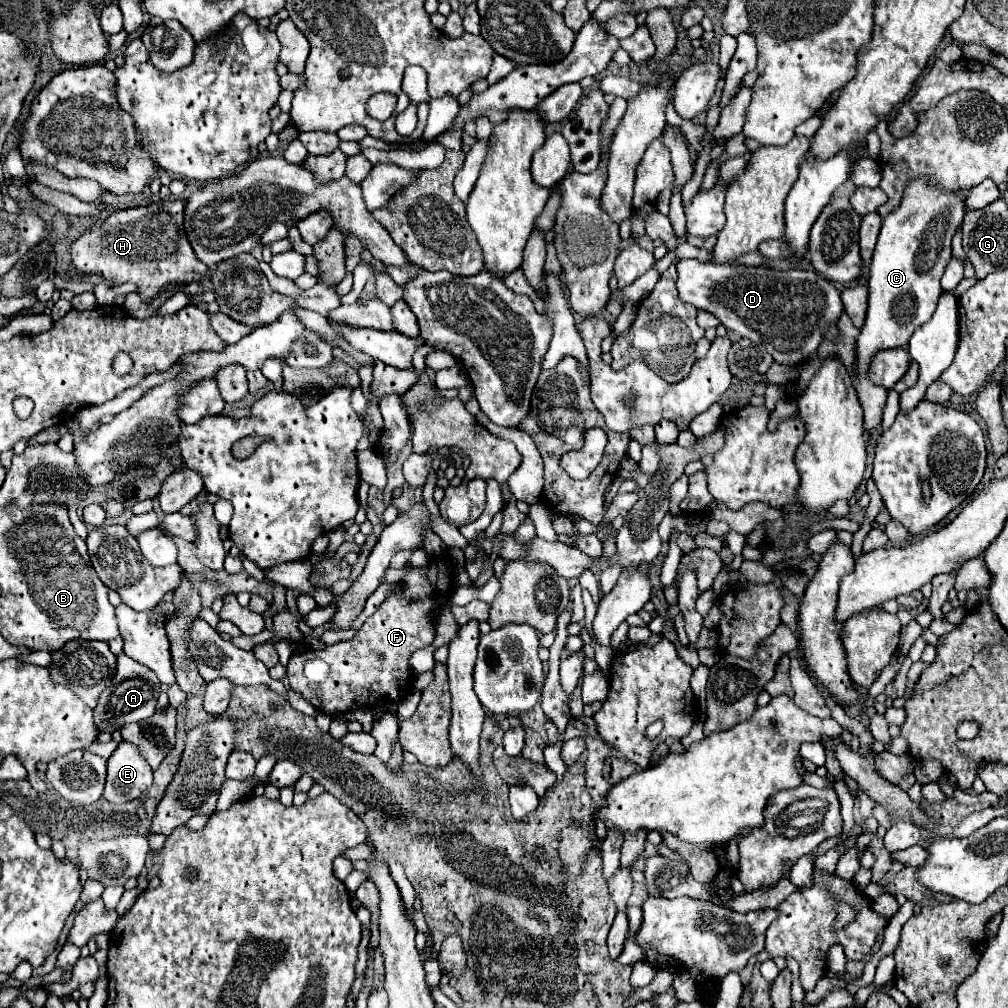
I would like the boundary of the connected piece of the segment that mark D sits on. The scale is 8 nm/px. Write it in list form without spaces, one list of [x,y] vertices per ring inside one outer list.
[[[679,260],[677,262],[677,290],[681,300],[687,304],[693,304],[699,310],[707,310],[713,316],[721,320],[721,324],[739,334],[749,338],[753,344],[763,344],[767,352],[773,356],[777,364],[795,366],[799,364],[807,354],[815,352],[823,328],[827,328],[829,322],[839,320],[843,312],[839,290],[833,286],[833,282],[825,280],[821,274],[813,270],[773,270],[773,268],[755,268],[755,266],[743,266],[743,264],[717,264],[717,262],[699,262],[699,260]]]

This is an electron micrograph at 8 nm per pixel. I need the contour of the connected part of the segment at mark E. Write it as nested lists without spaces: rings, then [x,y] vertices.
[[[119,742],[117,750],[107,760],[105,798],[121,804],[139,798],[153,782],[153,770],[141,756],[139,748],[129,742]]]

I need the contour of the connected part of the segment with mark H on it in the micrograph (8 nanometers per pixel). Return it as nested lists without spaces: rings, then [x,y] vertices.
[[[165,200],[149,206],[127,208],[109,214],[97,222],[91,232],[71,246],[71,258],[83,274],[99,274],[115,282],[133,282],[139,286],[141,298],[155,298],[165,284],[199,282],[209,268],[197,260],[193,248],[181,228],[185,200]]]

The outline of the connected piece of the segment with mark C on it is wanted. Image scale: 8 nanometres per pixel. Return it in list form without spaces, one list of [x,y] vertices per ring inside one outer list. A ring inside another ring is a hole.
[[[921,176],[907,184],[899,208],[883,218],[881,234],[869,266],[867,318],[855,342],[855,362],[851,372],[853,388],[857,392],[859,404],[863,406],[863,428],[867,434],[879,428],[881,414],[887,402],[887,388],[879,388],[871,382],[869,364],[873,356],[881,350],[907,346],[915,328],[919,328],[933,316],[937,300],[943,294],[939,280],[945,264],[951,258],[951,240],[955,230],[961,228],[963,216],[965,190],[939,192],[925,176]]]

